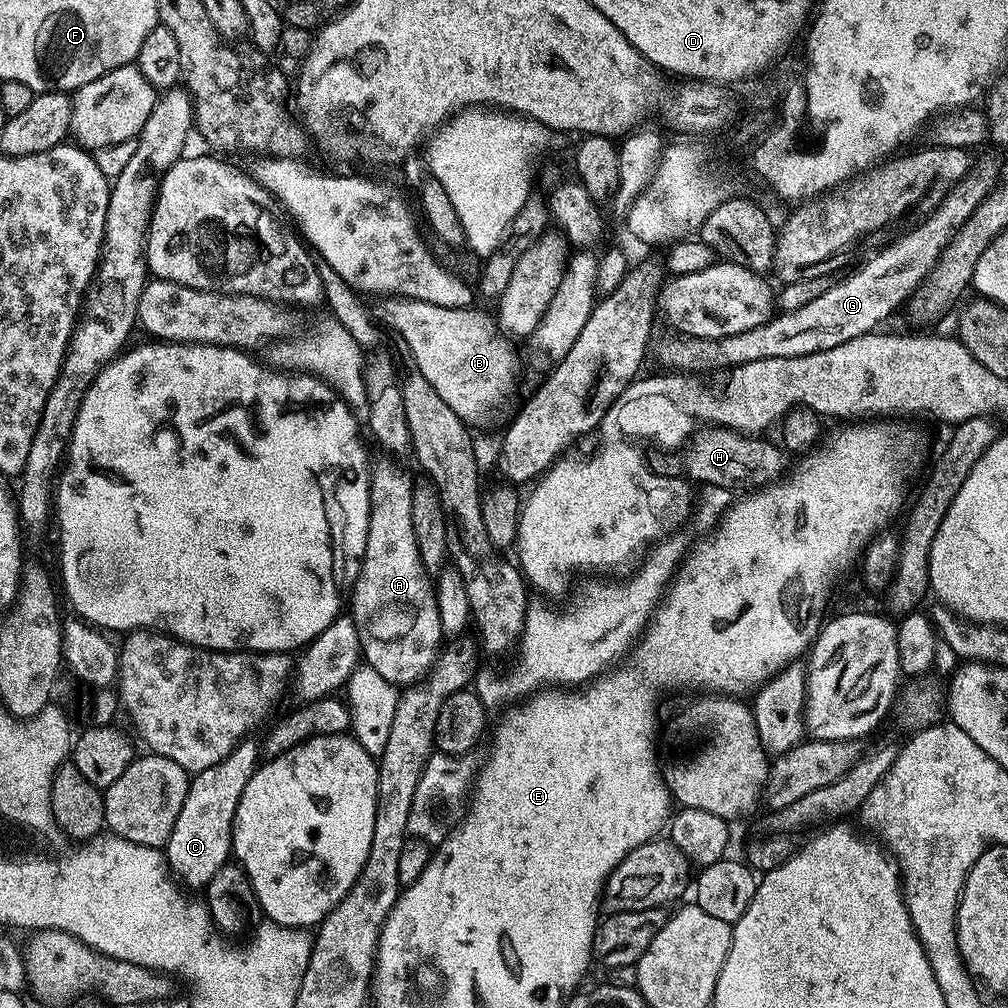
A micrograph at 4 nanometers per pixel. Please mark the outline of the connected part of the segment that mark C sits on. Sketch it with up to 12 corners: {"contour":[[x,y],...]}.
{"contour":[[237,744],[191,777],[166,845],[185,885],[229,861],[236,807],[258,764]]}

